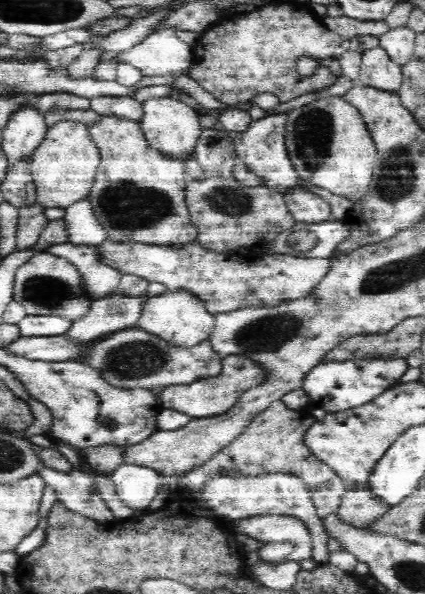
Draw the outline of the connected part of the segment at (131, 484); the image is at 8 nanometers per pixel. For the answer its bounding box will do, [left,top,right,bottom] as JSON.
[111,464,164,515]

